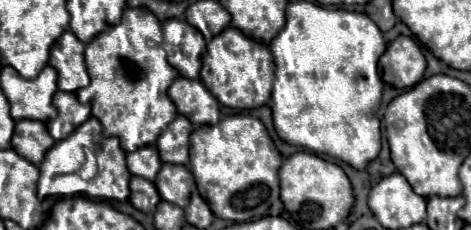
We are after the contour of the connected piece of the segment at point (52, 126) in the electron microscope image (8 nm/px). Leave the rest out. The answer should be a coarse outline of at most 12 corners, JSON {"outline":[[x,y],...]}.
{"outline":[[56,91],[58,117],[48,121],[56,141],[90,119],[76,93]]}

